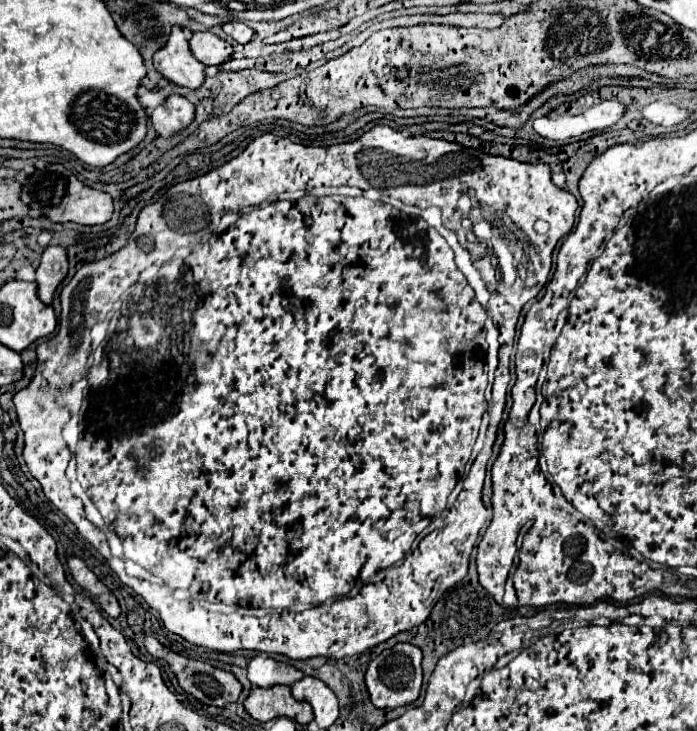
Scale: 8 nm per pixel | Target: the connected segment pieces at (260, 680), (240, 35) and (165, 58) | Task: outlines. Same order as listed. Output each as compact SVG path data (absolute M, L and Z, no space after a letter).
M255 655L247 667L247 673L249 673L249 681L263 689L269 689L275 685L291 687L295 681L303 679L303 673L299 669L267 655Z
M231 21L231 23L225 23L223 25L223 31L227 33L227 35L231 35L233 39L237 39L237 41L247 41L247 39L251 39L251 35L253 35L253 29L249 29L245 23L241 23L241 21Z
M173 27L167 47L155 53L153 65L167 81L179 87L199 89L205 81L205 67L191 55L187 37L181 27Z

